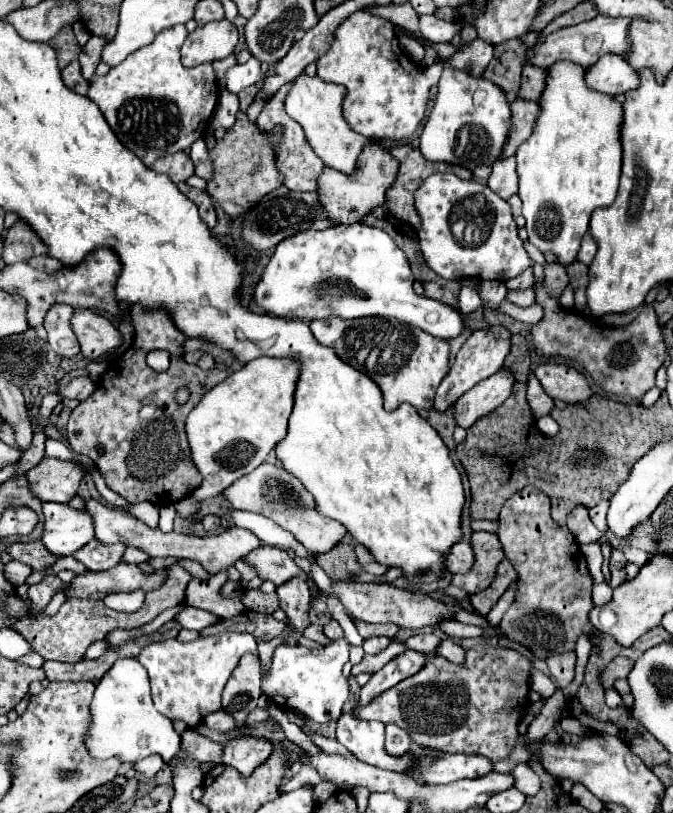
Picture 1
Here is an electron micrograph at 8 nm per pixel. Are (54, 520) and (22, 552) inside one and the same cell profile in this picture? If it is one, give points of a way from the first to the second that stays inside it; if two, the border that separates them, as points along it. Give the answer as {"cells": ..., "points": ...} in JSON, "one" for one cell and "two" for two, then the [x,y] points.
{"cells":"two","points":[[41,541],[54,555],[60,555],[61,557]]}

